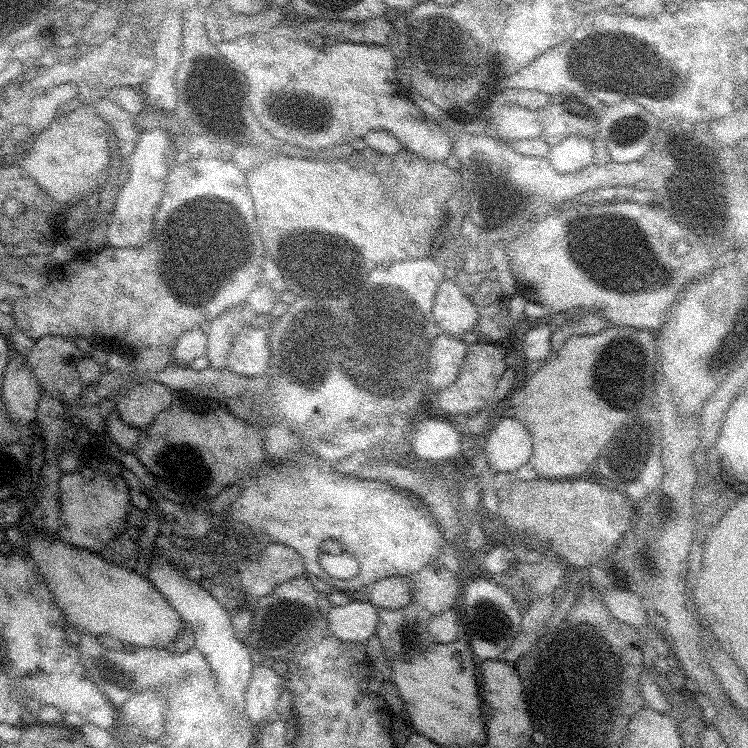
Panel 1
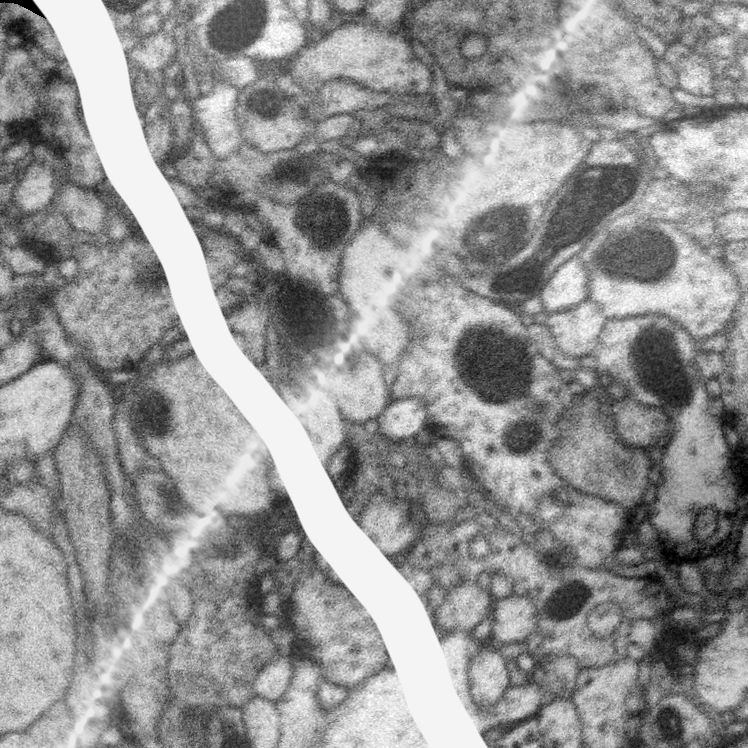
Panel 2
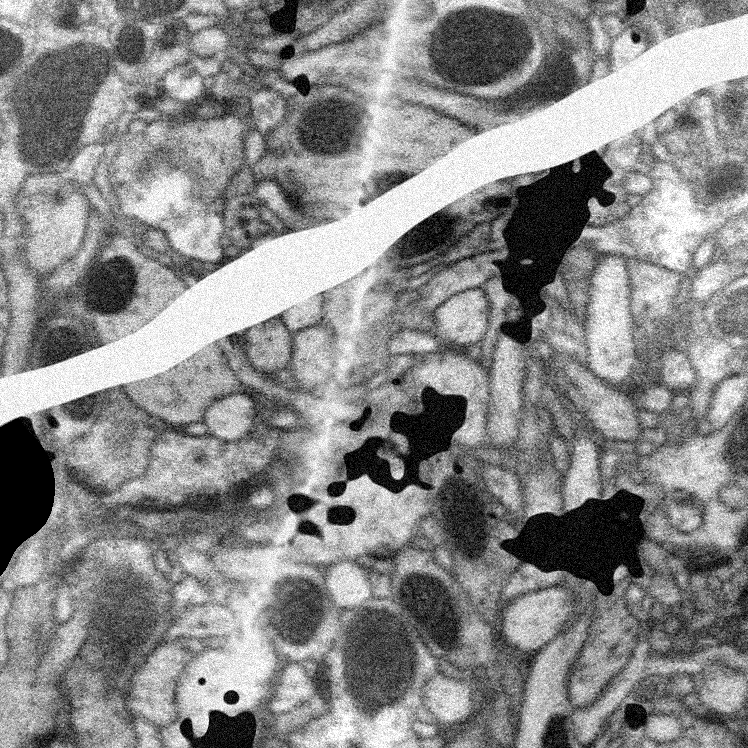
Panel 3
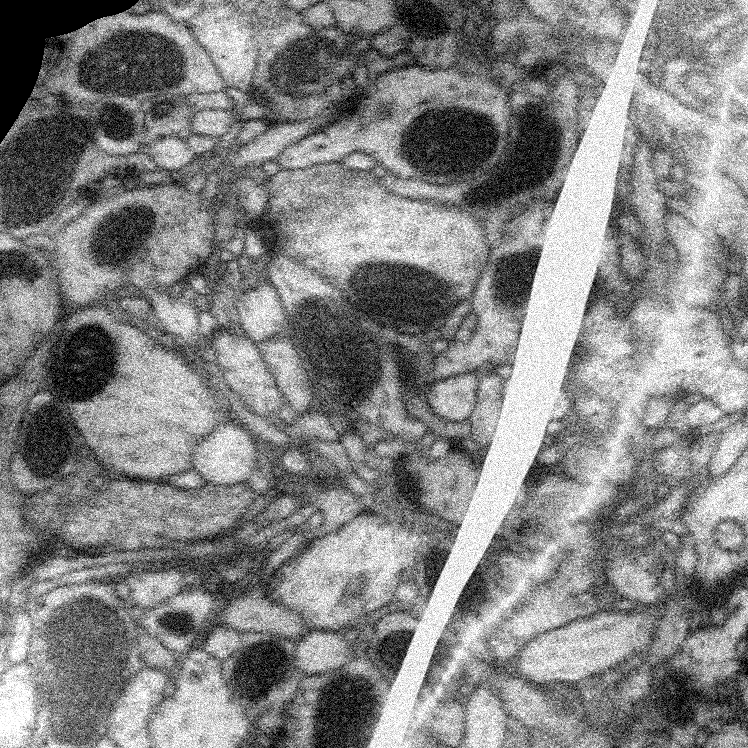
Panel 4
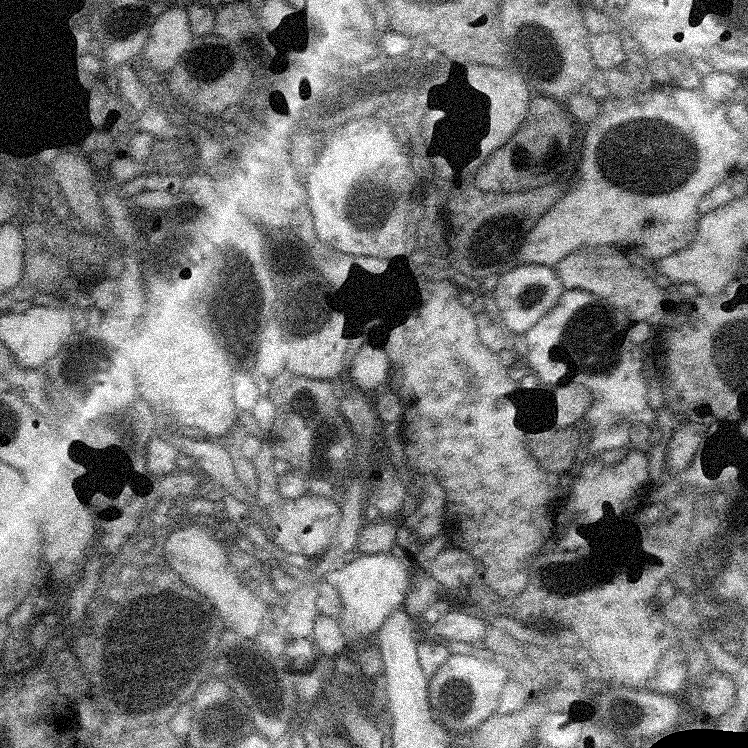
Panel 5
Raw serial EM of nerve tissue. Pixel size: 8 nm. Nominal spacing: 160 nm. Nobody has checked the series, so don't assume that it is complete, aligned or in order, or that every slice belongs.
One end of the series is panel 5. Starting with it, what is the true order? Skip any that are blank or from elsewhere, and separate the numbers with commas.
5, 2, 1, 4, 3

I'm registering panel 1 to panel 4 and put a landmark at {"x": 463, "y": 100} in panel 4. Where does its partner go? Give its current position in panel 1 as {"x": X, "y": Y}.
{"x": 287, "y": 66}

